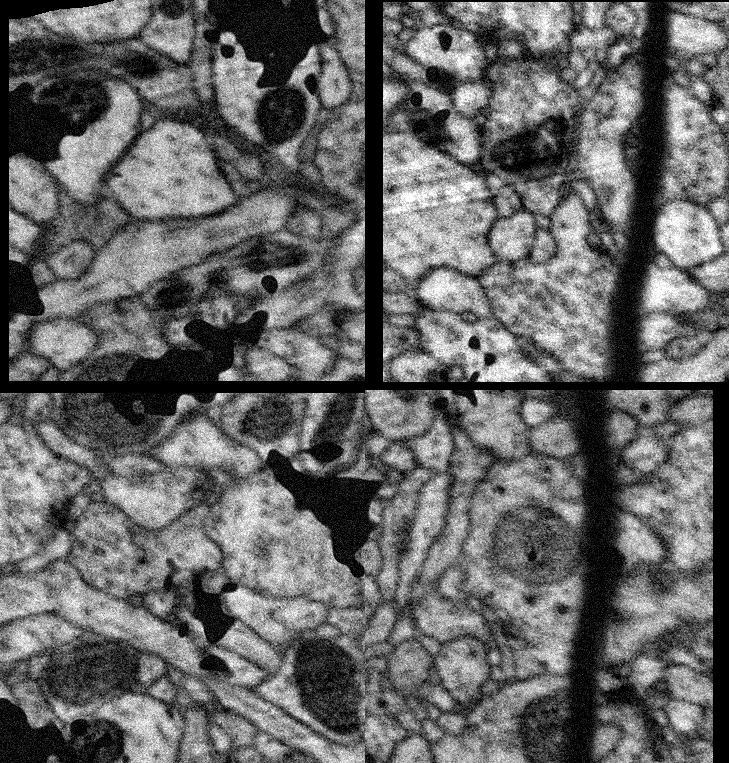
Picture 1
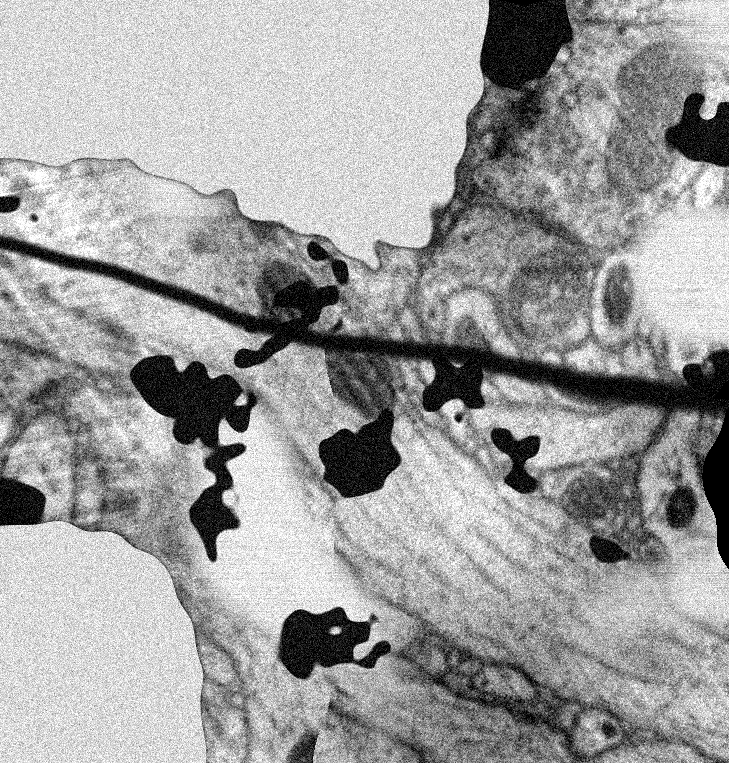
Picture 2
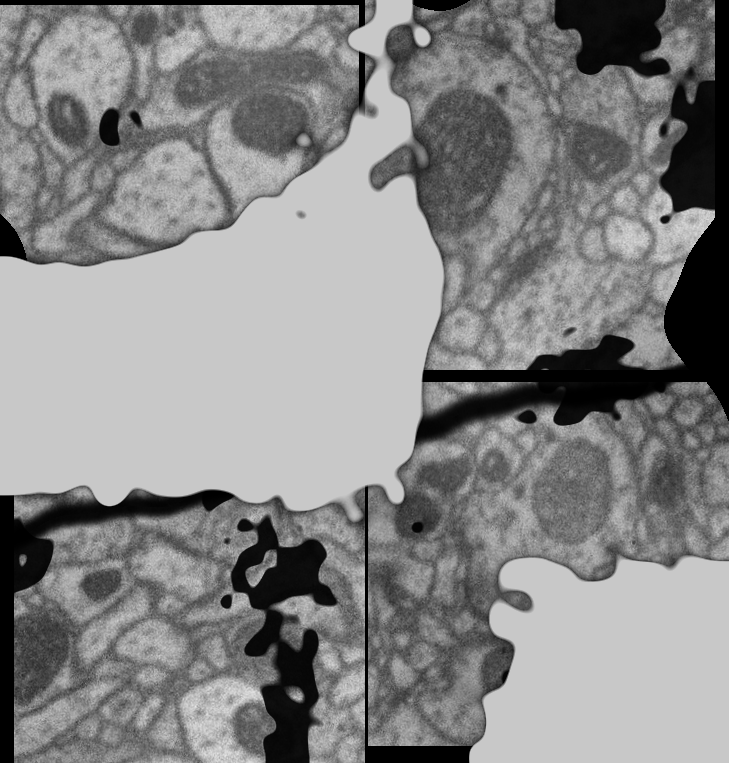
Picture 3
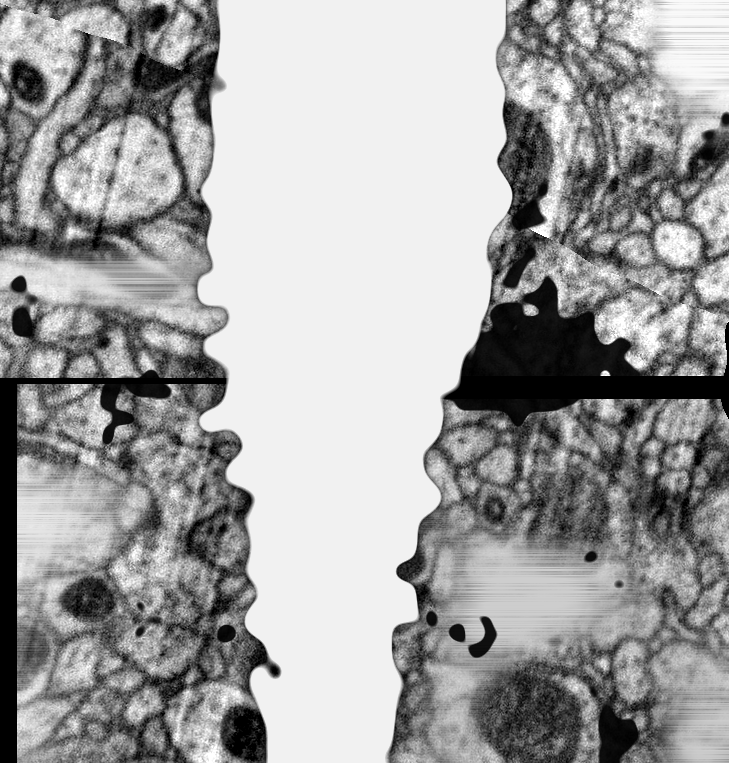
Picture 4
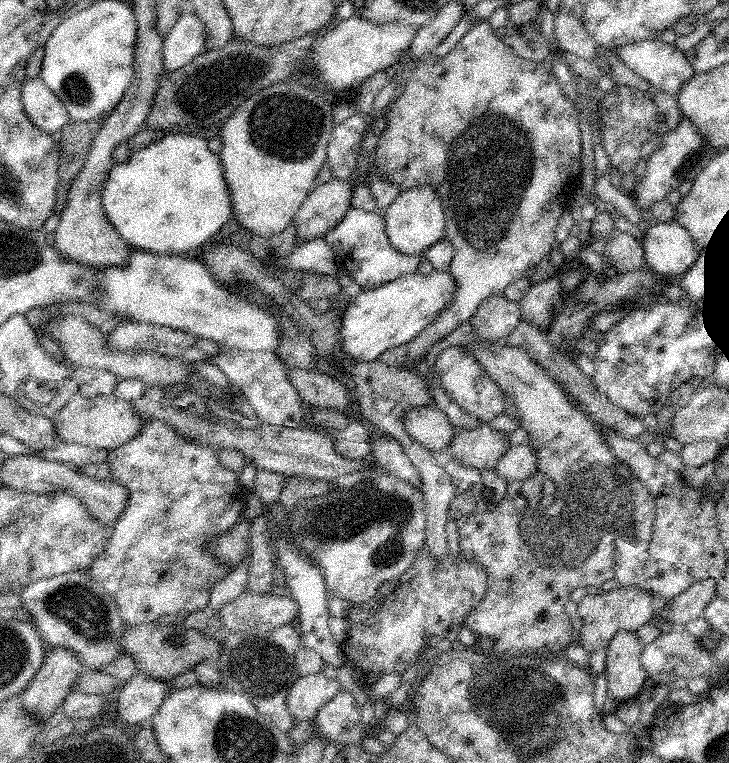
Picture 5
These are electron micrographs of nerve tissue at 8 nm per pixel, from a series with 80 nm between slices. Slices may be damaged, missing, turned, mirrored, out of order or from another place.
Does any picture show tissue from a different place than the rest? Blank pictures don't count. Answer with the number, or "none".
2

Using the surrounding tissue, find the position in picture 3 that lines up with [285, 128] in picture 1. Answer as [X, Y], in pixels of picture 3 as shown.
[69, 143]

